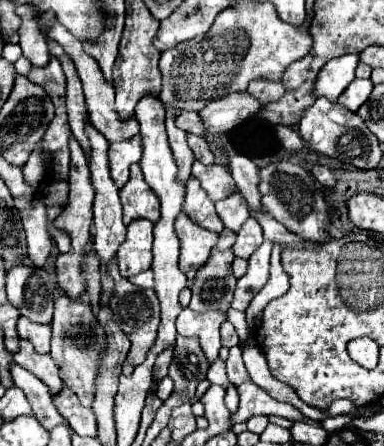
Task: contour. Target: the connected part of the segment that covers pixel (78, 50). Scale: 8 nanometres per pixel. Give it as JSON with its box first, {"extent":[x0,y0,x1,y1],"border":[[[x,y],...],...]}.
{"extent":[47,24,139,142],"border":[[[55,24],[47,30],[47,36],[53,38],[55,42],[59,42],[63,46],[63,50],[71,56],[71,60],[75,62],[75,68],[79,72],[79,78],[83,82],[83,92],[85,92],[85,102],[87,102],[87,112],[89,112],[89,120],[91,124],[109,140],[109,142],[123,142],[125,138],[133,138],[135,134],[139,134],[139,122],[135,118],[119,118],[119,114],[115,114],[115,88],[103,78],[103,72],[99,70],[99,64],[95,62],[95,58],[91,58],[79,38],[75,38],[71,32],[67,32],[61,24]]]}

